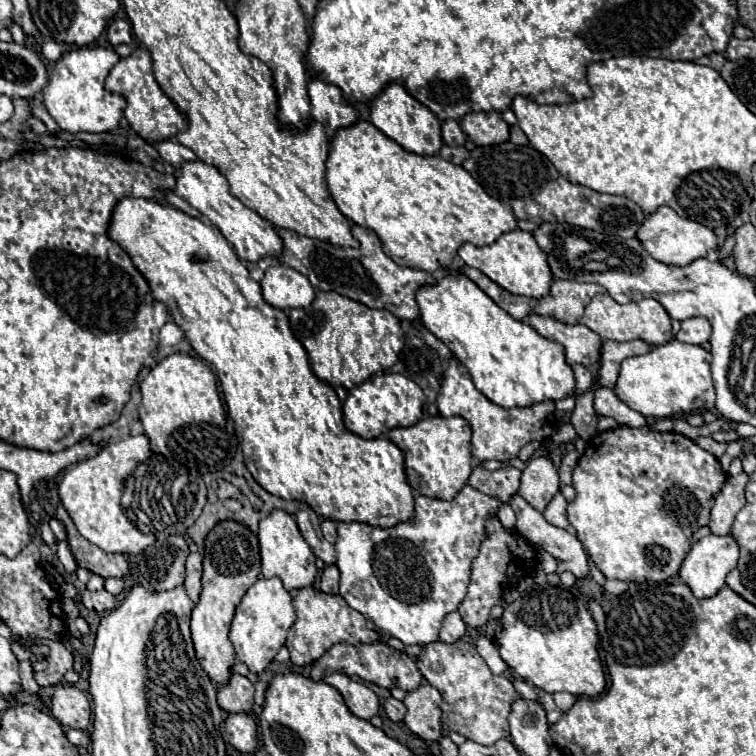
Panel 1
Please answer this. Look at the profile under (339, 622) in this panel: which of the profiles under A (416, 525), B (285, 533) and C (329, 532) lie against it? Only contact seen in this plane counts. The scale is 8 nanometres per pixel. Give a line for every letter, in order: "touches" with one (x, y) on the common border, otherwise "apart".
A: touches (361, 615)
B: touches (307, 586)
C: apart

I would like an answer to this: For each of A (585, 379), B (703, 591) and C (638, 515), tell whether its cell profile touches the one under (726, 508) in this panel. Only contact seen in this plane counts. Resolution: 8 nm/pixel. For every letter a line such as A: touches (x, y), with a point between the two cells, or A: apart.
A: apart
B: touches (719, 535)
C: touches (714, 500)

